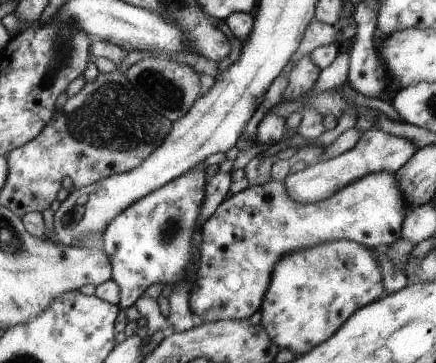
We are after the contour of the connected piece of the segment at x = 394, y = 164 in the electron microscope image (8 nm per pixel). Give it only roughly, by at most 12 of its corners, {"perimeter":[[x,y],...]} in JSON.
{"perimeter":[[370,129],[341,155],[289,174],[300,204],[373,172],[396,172],[419,148]]}

